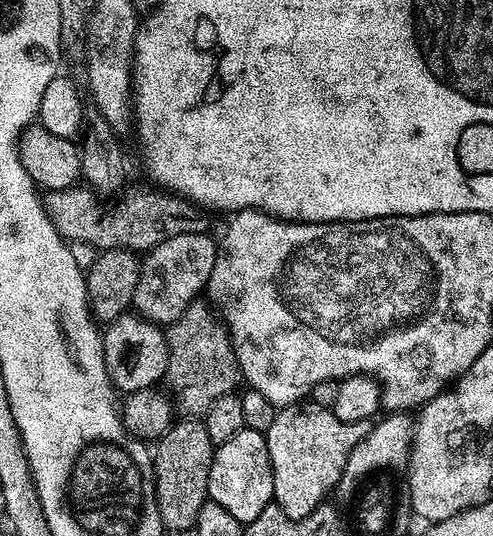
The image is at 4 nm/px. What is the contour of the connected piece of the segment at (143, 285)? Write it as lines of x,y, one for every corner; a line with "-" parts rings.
211,233
170,236
143,255
138,276
138,288
134,288
132,306
141,318
157,324
170,324
186,312
186,308
207,287
216,259
217,239

